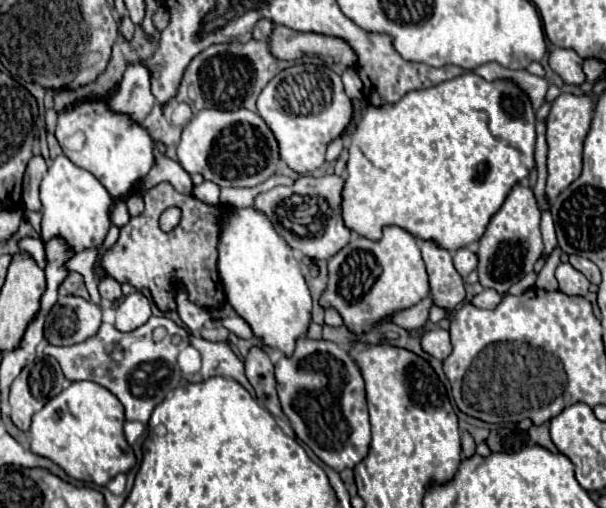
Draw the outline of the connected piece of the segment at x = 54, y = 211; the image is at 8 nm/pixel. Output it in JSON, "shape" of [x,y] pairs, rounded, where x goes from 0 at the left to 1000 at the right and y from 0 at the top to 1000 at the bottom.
{"shape":[[[96,305],[83,317],[66,364],[69,396],[69,474],[83,467],[102,467],[122,494],[149,486],[168,486],[168,474],[182,451],[185,388],[172,364],[142,333],[125,329],[109,305]]]}

